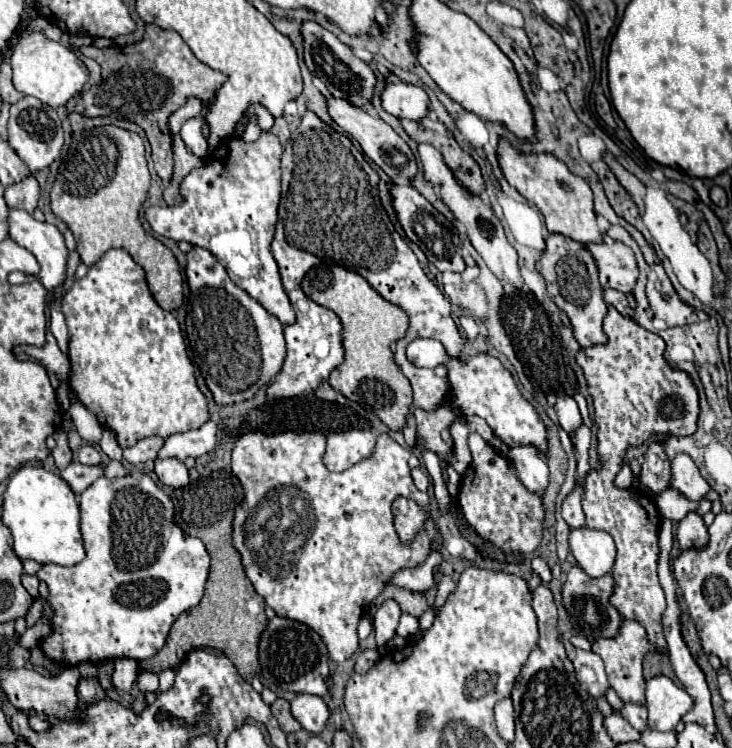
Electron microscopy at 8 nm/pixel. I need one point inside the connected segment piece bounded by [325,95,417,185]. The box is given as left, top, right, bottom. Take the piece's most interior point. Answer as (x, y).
(379, 142)

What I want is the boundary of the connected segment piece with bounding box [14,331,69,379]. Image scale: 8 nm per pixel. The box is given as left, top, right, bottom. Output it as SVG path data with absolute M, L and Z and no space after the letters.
M47 331L47 345L45 347L31 347L31 345L19 345L14 348L15 353L19 352L27 353L31 355L33 359L41 361L49 371L53 371L59 379L67 379L69 371L67 371L67 357L59 351L57 347L57 341L53 337L51 331Z

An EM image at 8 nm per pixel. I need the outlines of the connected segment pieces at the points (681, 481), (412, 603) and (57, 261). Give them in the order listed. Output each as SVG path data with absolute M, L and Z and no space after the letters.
M677 455L671 461L671 487L685 495L691 501L699 501L705 497L705 493L711 489L709 483L701 477L699 469L691 461L689 455Z
M387 585L379 593L379 597L370 604L373 607L369 609L369 615L373 615L375 609L381 605L381 601L385 601L385 599L395 599L401 605L402 612L409 613L417 618L421 617L429 609L429 603L421 593L413 593L413 591L395 587L395 585Z
M9 209L9 215L7 215L7 223L9 223L9 237L25 247L27 251L31 251L35 255L35 259L39 261L41 265L41 283L45 285L45 289L51 293L57 285L63 283L65 279L65 265L67 265L67 247L65 247L65 241L63 241L63 235L61 231L47 223L47 221L37 221L33 215L21 211L21 209Z

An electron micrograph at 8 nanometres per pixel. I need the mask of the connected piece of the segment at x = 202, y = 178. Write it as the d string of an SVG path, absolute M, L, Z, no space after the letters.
M261 133L255 143L231 135L205 157L203 167L185 175L179 187L183 197L181 205L149 207L145 209L145 219L157 235L209 249L227 269L235 285L245 289L283 325L293 325L293 307L271 253L281 197L281 153L283 147L273 133Z

